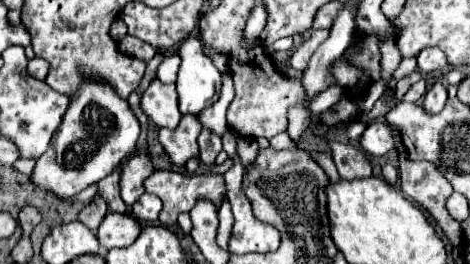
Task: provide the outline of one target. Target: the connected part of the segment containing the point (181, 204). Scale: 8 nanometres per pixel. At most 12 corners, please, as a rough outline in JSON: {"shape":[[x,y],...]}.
{"shape":[[158,169],[144,183],[162,199],[158,220],[177,223],[200,199],[224,201],[222,175]]}

